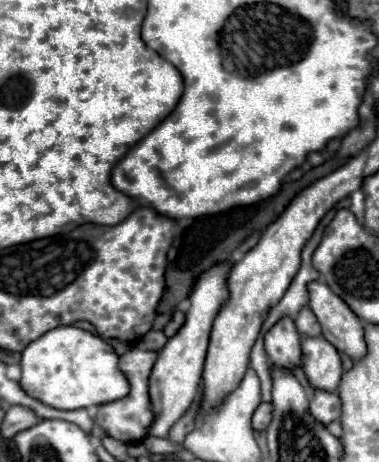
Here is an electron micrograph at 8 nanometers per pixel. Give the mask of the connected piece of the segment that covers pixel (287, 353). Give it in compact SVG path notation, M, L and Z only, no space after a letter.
M282 318L268 334L266 334L266 354L276 368L284 368L292 372L302 364L300 350L300 334L292 322L292 318Z

